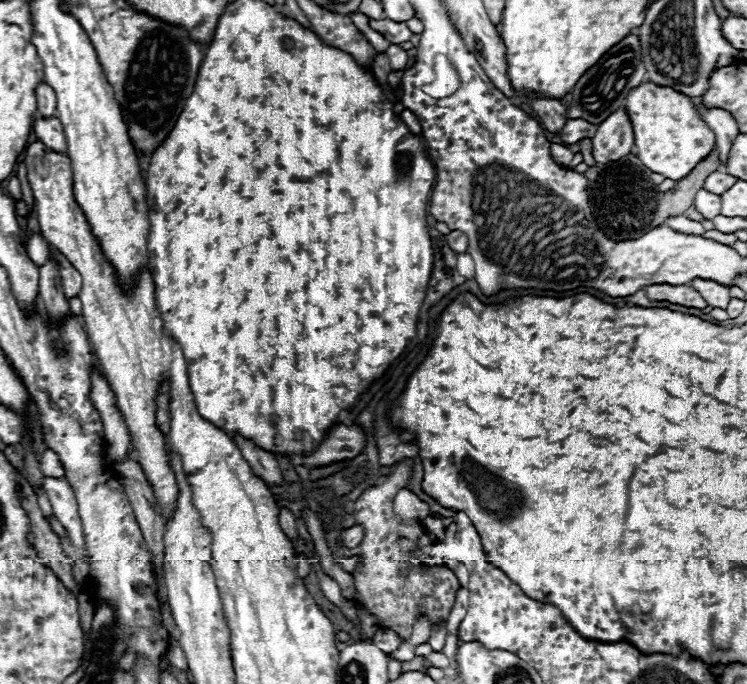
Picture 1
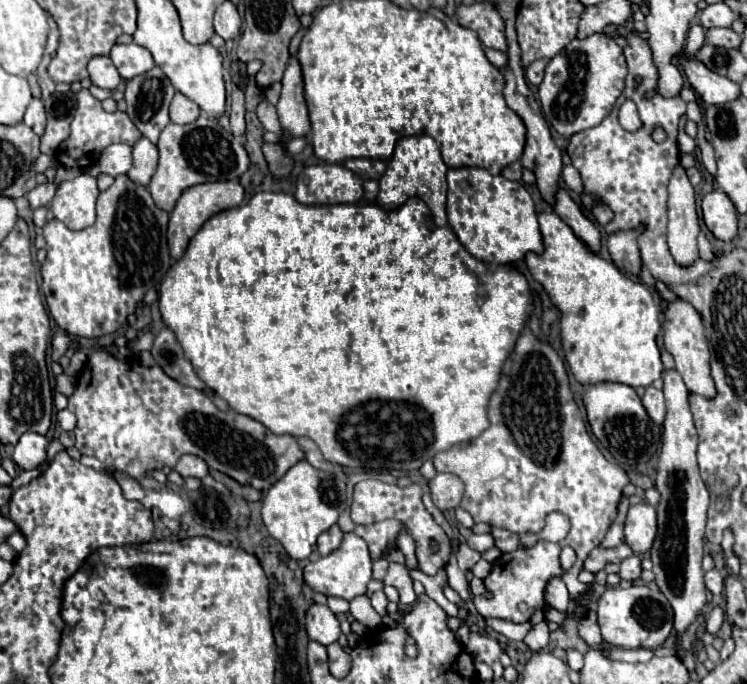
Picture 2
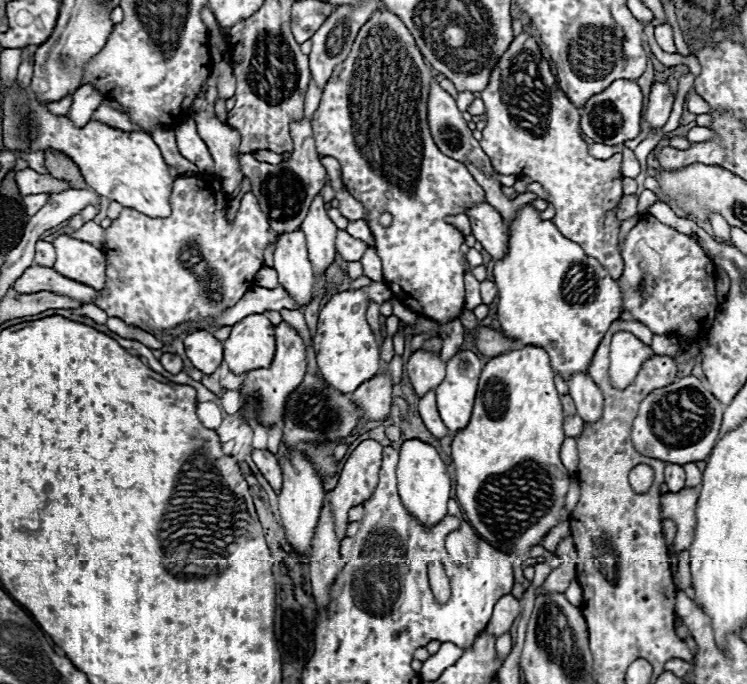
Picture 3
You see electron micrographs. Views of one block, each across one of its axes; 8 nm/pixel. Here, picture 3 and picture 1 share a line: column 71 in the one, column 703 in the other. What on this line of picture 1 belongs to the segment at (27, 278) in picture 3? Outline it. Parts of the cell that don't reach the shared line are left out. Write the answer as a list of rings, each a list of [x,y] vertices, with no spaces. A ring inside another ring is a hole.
[[[700,278],[692,280],[690,286],[696,288],[696,292],[700,292],[708,302],[708,306],[712,308],[726,308],[730,302],[730,286],[722,286],[714,280],[700,280]]]

